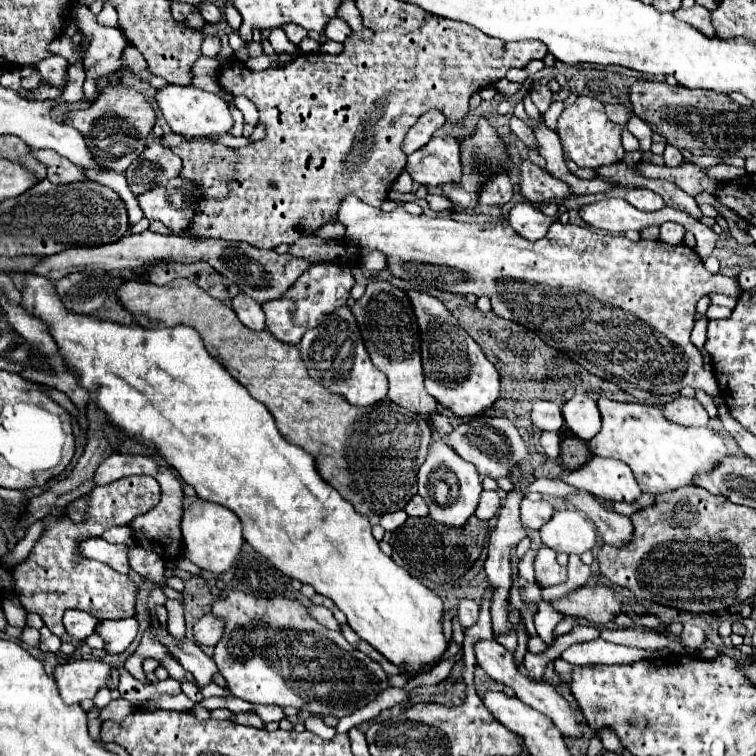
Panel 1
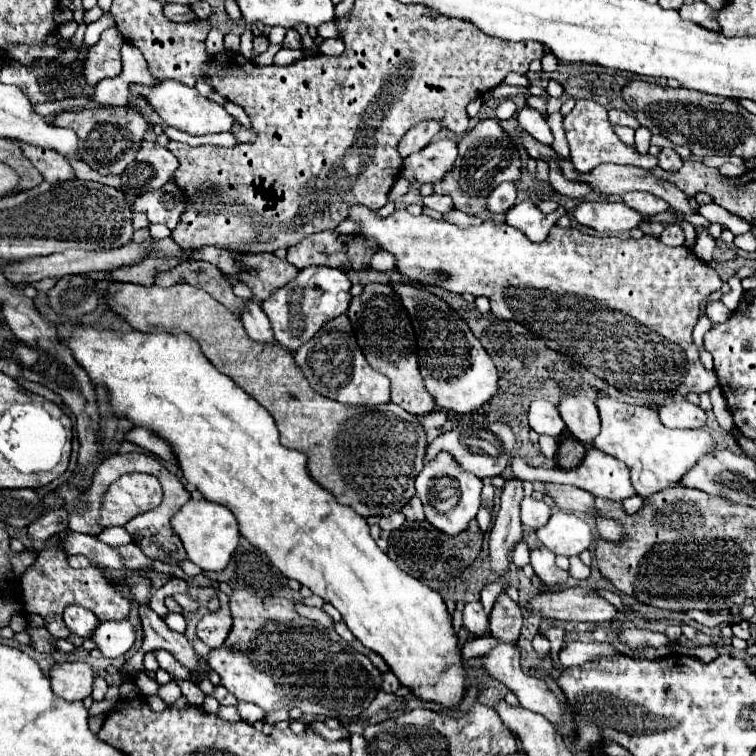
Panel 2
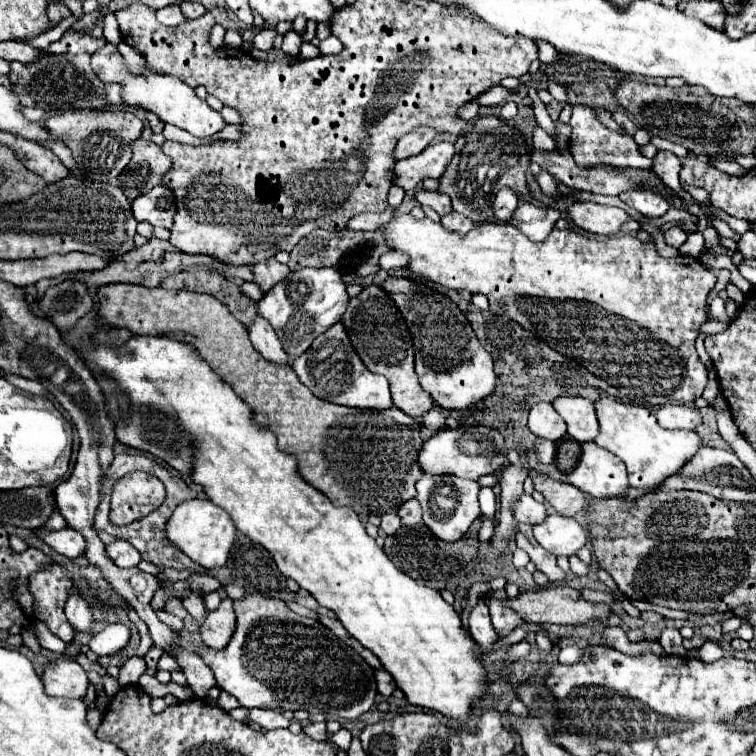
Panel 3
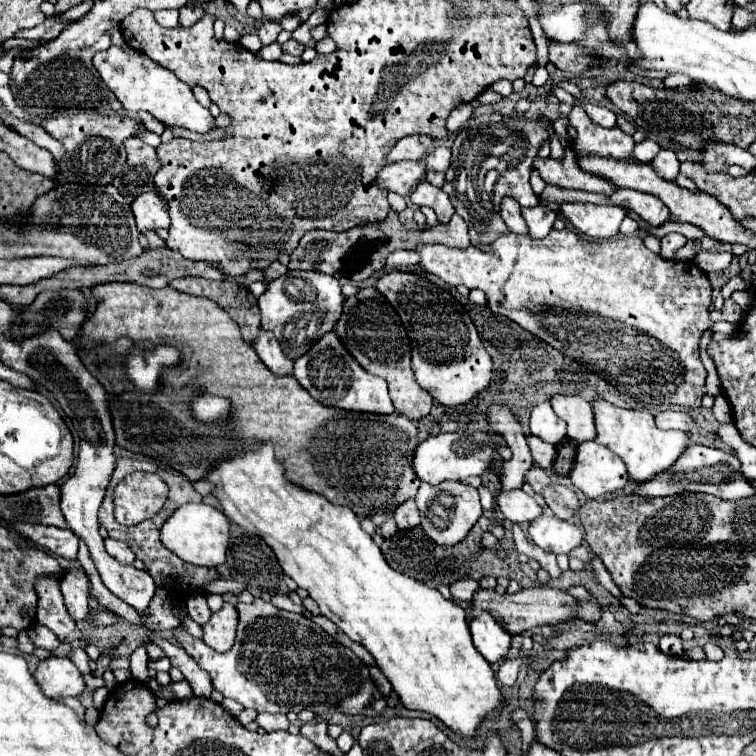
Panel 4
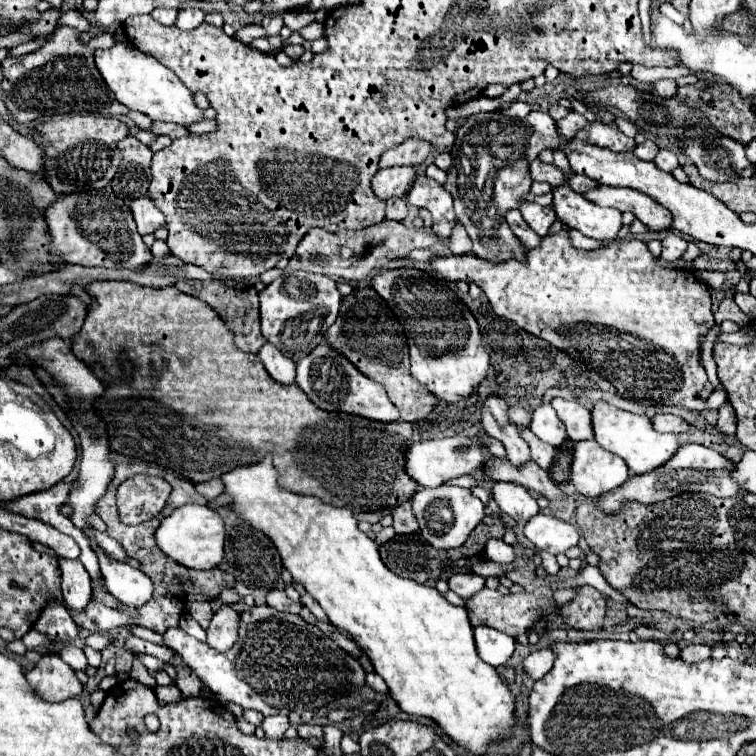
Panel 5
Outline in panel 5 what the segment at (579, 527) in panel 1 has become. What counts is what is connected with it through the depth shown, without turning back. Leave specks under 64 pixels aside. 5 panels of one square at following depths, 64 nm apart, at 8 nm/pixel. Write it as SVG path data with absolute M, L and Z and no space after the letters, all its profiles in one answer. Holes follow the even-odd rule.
M536 514L536 518L530 518L524 526L524 536L538 548L546 550L550 554L566 552L572 546L578 546L580 530L564 520L558 520L556 516L548 514Z

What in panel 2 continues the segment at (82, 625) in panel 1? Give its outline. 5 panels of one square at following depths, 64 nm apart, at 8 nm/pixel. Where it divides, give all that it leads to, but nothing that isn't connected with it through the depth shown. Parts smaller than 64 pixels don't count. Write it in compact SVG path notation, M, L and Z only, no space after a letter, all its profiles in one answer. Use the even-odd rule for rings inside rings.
M68 606L64 610L64 624L68 626L68 630L80 638L88 638L92 636L94 628L98 626L98 618L94 616L94 612L82 608L82 606Z

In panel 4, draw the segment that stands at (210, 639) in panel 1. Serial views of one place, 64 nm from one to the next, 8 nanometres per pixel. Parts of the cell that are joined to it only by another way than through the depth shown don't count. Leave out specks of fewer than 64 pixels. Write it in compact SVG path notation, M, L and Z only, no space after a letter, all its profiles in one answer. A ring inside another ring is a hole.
M224 602L224 606L218 612L214 612L210 620L202 626L204 630L202 640L216 652L226 652L234 644L236 624L238 624L238 612L234 604Z

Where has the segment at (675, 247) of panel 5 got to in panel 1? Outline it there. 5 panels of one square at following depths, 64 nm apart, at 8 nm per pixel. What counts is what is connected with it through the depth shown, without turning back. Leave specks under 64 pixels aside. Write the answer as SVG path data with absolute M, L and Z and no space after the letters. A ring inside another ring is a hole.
M664 222L660 226L660 240L666 244L680 244L684 240L686 230L676 222Z

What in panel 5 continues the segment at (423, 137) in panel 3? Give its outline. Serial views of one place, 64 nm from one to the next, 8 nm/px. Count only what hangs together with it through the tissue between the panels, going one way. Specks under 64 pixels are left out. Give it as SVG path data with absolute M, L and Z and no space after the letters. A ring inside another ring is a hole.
M408 138L400 146L388 150L380 158L380 168L388 166L418 166L426 160L426 156L432 152L432 146L428 146L424 140Z

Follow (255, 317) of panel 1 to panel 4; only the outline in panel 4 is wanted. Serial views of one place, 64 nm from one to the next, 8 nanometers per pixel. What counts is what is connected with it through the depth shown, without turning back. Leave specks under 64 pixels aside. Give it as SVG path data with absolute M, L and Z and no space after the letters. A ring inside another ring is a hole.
M260 328L260 334L256 336L256 342L252 342L252 348L256 350L256 354L260 356L260 360L278 376L282 374L292 374L292 360L288 356L284 356L280 344L276 342L276 338L272 338L270 330Z

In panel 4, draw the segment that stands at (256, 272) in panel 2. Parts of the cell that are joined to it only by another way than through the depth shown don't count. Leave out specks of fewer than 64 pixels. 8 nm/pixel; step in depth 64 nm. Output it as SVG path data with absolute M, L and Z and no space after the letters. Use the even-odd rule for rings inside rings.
M276 260L276 262L272 262L268 268L262 270L262 274L264 274L264 280L262 280L262 282L268 286L268 284L272 282L272 278L280 278L280 276L286 274L286 272L288 272L288 268Z

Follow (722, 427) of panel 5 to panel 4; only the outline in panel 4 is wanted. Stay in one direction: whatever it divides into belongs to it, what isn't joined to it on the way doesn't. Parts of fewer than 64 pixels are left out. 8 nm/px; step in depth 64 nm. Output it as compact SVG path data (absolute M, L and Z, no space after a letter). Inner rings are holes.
M718 394L718 396L716 396L712 410L714 410L714 416L716 416L716 420L718 420L718 422L728 422L728 420L732 420L730 404L728 404L728 400L726 400L722 394Z

